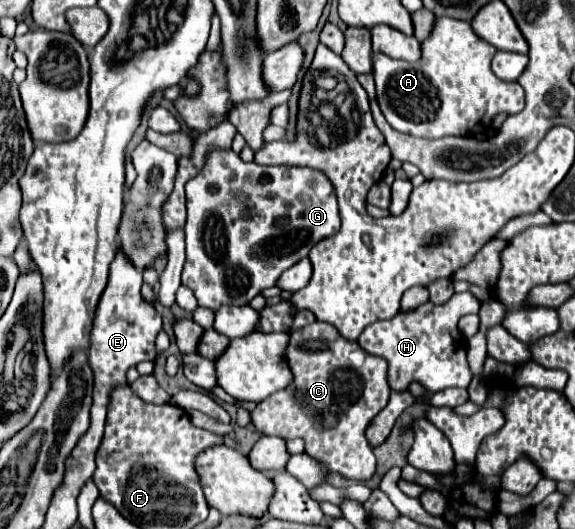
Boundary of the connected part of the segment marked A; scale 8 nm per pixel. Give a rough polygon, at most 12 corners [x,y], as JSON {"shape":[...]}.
{"shape":[[437,16],[417,62],[373,54],[399,132],[475,136],[525,108],[497,50]]}

